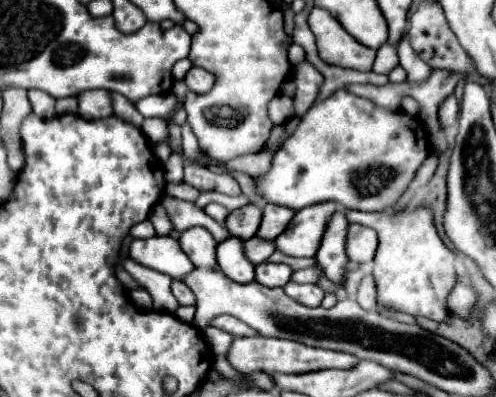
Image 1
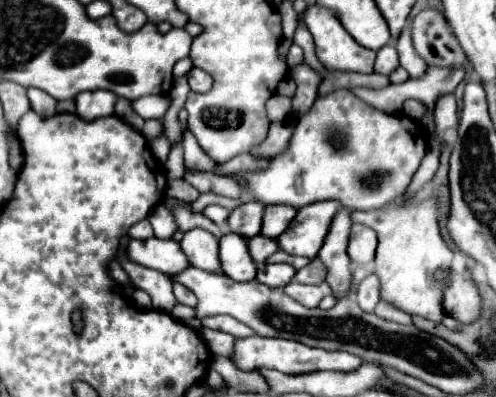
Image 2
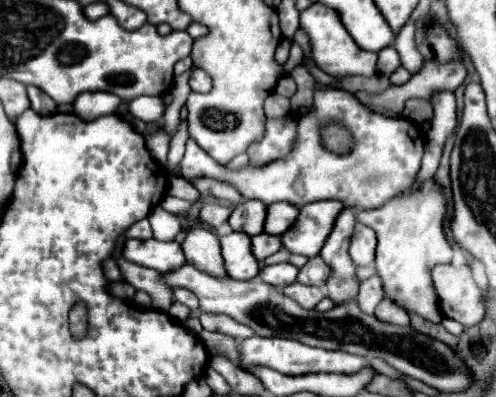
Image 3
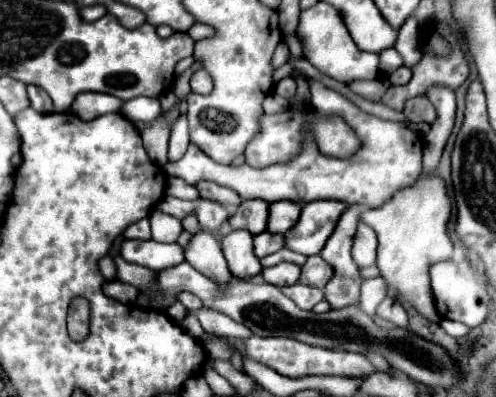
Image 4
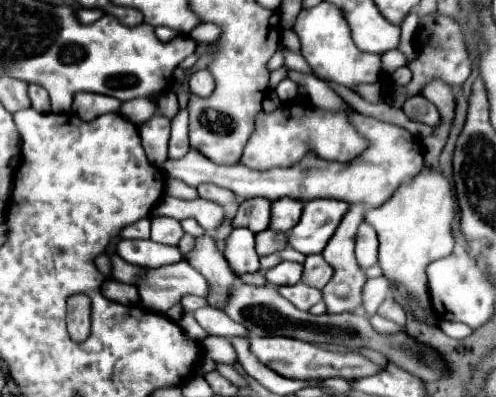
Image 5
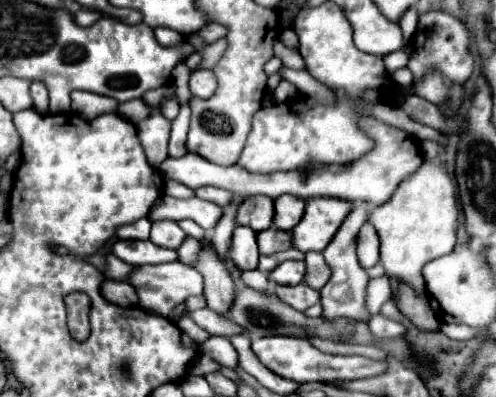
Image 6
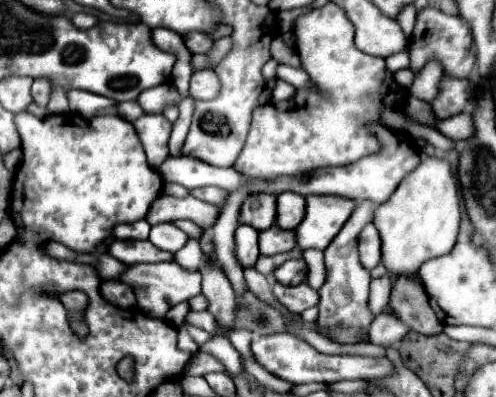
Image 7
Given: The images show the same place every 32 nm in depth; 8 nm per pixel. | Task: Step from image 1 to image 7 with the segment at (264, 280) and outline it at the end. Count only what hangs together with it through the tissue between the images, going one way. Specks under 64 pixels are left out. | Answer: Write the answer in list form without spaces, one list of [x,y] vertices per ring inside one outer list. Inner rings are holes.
[[[288,260],[272,272],[272,278],[280,284],[296,286],[306,280],[306,262],[304,260]]]

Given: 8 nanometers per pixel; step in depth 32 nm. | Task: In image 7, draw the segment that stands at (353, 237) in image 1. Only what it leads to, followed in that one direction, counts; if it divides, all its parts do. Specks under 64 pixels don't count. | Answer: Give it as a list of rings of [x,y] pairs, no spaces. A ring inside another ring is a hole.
[[[366,224],[358,238],[358,252],[360,262],[364,268],[374,268],[380,262],[380,236],[372,224]]]

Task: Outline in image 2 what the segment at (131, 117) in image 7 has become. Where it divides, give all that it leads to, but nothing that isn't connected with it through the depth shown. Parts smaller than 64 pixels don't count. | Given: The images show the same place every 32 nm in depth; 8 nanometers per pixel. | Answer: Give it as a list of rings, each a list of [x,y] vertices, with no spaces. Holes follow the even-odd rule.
[[[144,96],[140,100],[134,100],[132,108],[144,120],[150,120],[150,118],[158,118],[158,112],[168,112],[170,104],[172,104],[170,96]]]

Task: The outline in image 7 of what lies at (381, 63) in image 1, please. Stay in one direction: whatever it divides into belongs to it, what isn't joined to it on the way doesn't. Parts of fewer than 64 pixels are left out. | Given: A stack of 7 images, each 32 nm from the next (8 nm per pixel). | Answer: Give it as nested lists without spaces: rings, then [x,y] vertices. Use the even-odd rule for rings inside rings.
[[[406,50],[396,52],[396,54],[392,54],[392,56],[386,58],[386,68],[388,68],[390,72],[396,72],[396,70],[402,70],[402,68],[408,68],[408,64],[410,64],[410,58],[408,58],[408,52],[406,52]]]

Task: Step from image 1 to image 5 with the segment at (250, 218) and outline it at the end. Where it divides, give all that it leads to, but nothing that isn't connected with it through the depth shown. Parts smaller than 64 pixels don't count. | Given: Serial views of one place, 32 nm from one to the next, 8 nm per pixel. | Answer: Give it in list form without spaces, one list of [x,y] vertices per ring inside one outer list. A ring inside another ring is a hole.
[[[250,198],[250,200],[240,202],[238,212],[232,220],[232,226],[234,228],[248,228],[254,234],[258,234],[268,228],[268,220],[270,220],[270,200]],[[252,222],[260,222],[260,224],[252,224]]]

